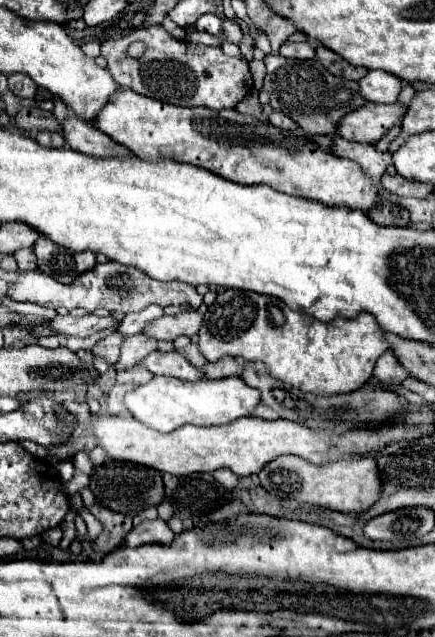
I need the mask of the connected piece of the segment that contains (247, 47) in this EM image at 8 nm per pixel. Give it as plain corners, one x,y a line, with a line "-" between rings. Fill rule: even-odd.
239,21
240,26
242,28
243,33
245,34
245,41
242,41
239,44
239,48
241,50
242,55
247,61
253,60
253,52
254,52
254,42
250,37
250,34
247,30
247,26
243,21

